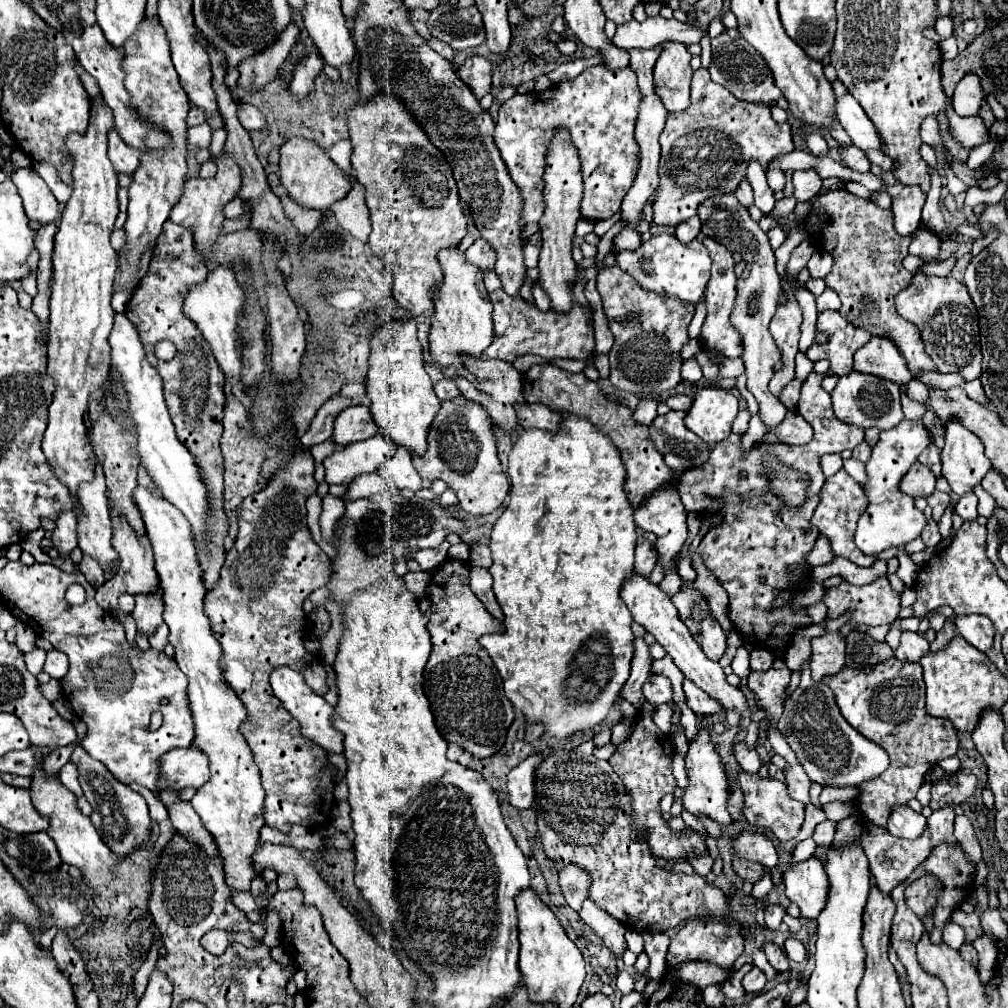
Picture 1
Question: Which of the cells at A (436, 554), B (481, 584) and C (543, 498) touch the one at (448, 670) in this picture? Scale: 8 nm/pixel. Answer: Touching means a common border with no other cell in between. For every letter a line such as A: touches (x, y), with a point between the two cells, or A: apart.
A: touches (438, 563)
B: touches (480, 600)
C: touches (494, 663)

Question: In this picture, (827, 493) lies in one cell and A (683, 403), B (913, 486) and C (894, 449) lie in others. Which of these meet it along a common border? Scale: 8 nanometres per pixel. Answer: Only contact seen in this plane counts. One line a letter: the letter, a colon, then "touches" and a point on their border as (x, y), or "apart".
A: apart
B: apart
C: touches (856, 525)

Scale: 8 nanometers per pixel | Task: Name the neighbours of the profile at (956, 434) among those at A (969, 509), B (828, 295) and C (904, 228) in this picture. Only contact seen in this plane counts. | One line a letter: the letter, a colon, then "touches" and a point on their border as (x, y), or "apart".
A: touches (964, 494)
B: apart
C: apart

